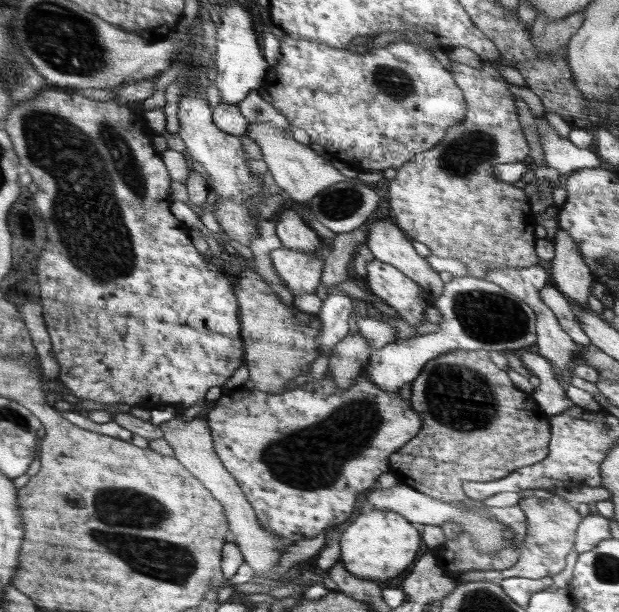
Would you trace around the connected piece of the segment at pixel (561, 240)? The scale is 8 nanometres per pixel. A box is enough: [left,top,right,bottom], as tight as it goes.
[552,228,592,309]

